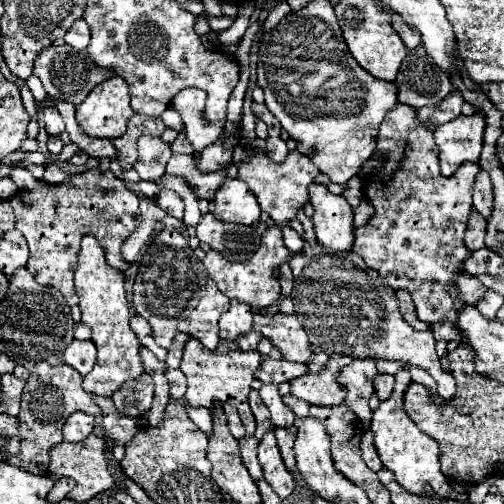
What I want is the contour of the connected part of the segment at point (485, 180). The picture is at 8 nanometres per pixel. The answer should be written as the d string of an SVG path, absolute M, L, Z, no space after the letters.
M479 171L479 175L475 177L473 205L475 205L475 209L477 209L485 219L491 215L491 207L493 207L493 189L491 189L489 175L487 175L485 171Z

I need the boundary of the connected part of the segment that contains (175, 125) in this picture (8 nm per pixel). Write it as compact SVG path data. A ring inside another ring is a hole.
M169 107L163 115L161 115L161 119L163 119L163 123L165 123L165 127L167 129L173 129L177 135L181 135L183 131L185 131L185 127L183 127L183 121L181 121L181 115L173 109L173 107Z

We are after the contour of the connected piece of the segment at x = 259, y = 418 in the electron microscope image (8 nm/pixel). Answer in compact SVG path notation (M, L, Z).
M251 391L249 393L249 405L251 405L251 411L255 415L255 421L257 421L257 431L255 431L255 437L261 439L269 429L273 429L271 425L271 419L269 419L269 411L267 407L261 403L261 397L259 397L259 391Z

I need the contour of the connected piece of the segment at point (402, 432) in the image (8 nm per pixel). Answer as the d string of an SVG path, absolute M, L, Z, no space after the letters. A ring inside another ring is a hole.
M403 367L397 375L395 375L395 387L393 393L387 401L381 401L381 405L377 407L377 411L373 413L373 421L371 421L371 431L375 435L375 447L377 453L383 461L383 465L395 475L395 481L399 481L399 485L403 485L407 491L419 495L419 497L429 497L429 493L425 491L425 487L429 485L433 489L435 495L439 497L453 497L453 487L449 483L449 479L441 473L441 463L439 463L439 443L435 439L431 439L429 435L425 435L413 421L411 417L405 413L403 409L403 393L407 389L407 385L411 383L411 373L409 367Z

